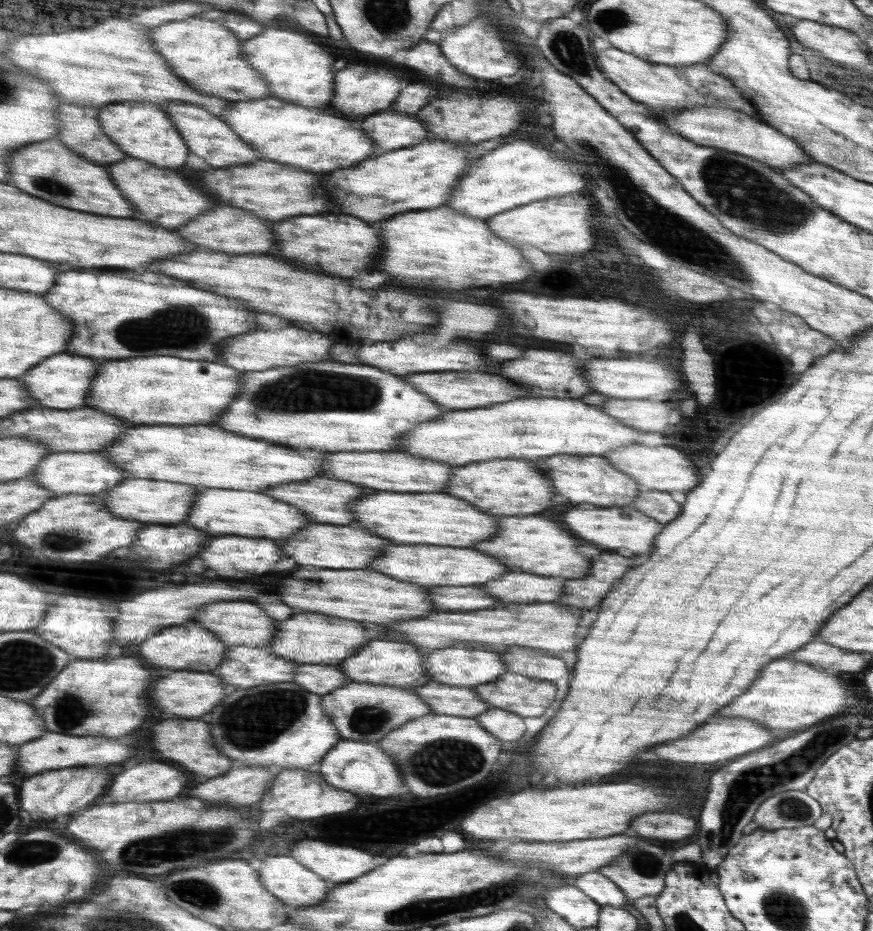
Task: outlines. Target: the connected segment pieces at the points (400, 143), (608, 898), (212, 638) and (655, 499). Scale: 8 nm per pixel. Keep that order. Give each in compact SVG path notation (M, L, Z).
M392 110L380 111L368 116L366 126L362 128L366 128L366 132L374 132L368 136L378 136L378 146L382 146L384 154L396 148L418 144L428 138L426 124L414 116L412 113L400 114Z
M597 870L588 872L578 878L576 887L582 889L589 897L592 897L598 904L624 908L633 905L633 900L628 899L624 891L620 890L612 879L600 874Z
M196 622L166 628L164 632L152 636L142 646L142 656L150 660L152 664L176 668L176 662L178 662L178 670L198 670L198 672L210 672L210 670L220 668L222 662L226 660L226 654L228 654L228 644L216 632Z
M658 490L642 494L642 500L636 498L632 506L638 508L640 512L646 512L648 516L658 516L662 524L672 522L682 512L682 506L668 492L658 492Z

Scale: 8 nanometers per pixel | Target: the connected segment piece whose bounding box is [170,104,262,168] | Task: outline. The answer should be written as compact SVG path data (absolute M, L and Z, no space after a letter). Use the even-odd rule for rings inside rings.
M172 104L170 112L174 112L174 116L170 116L178 122L177 127L186 136L186 141L190 142L192 152L208 161L210 166L215 168L228 168L233 165L252 164L260 158L260 152L256 152L250 144L246 144L234 128L224 122L224 118L220 120L218 116L214 116L212 112L194 106L194 104Z

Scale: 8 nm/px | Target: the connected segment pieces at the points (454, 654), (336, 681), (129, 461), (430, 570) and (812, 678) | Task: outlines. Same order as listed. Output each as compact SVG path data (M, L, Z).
M456 644L444 650L434 650L430 654L430 664L426 664L426 668L430 668L430 676L436 682L458 687L477 688L486 682L492 682L498 679L498 676L506 674L506 664L502 660L501 654L496 654L494 650L488 648L480 648L480 646L472 646L472 644Z
M302 664L298 666L296 674L298 678L294 676L293 679L296 684L302 684L305 690L320 696L326 696L350 682L340 668L324 664Z
M142 426L130 432L122 444L108 448L130 476L148 480L170 480L204 484L208 488L234 488L262 492L278 484L294 484L312 480L322 474L322 464L328 456L316 448L284 448L266 440L240 436L222 426Z
M394 546L378 564L374 564L374 570L386 572L388 576L394 576L398 580L410 580L416 584L426 586L466 586L466 584L486 584L490 580L496 580L510 572L508 566L498 562L496 558L476 552L472 547L452 548L452 546Z
M782 658L782 660L774 660L774 664L770 664L770 668L762 672L762 680L758 680L758 684L754 684L754 688L750 688L746 696L740 696L734 704L730 704L724 716L744 716L750 720L758 720L766 724L768 728L794 728L796 730L796 728L808 728L820 720L842 714L848 706L852 706L852 698L854 696L848 690L848 684L840 676L814 668L812 664L806 664L806 662L794 662L794 660Z

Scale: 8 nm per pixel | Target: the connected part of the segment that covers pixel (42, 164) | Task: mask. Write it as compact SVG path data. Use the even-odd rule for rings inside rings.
M60 137L34 142L20 148L16 154L8 158L8 165L12 169L10 184L38 198L48 200L51 204L118 218L130 218L138 214L136 206L114 184L108 166L94 164L94 161L84 157L82 153L68 147Z

